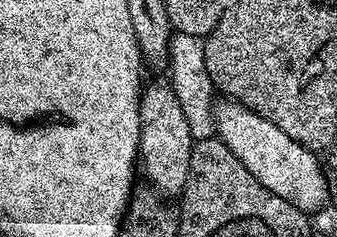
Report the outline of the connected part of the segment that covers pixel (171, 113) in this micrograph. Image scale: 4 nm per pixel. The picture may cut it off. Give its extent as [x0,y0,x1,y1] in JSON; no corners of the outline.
[138,83,194,197]

